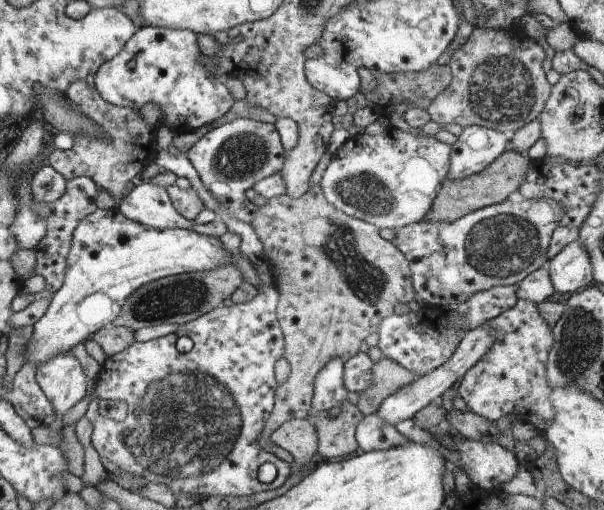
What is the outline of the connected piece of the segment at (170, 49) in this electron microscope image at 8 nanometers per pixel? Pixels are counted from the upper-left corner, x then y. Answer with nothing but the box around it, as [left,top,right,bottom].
[94,26,234,134]

